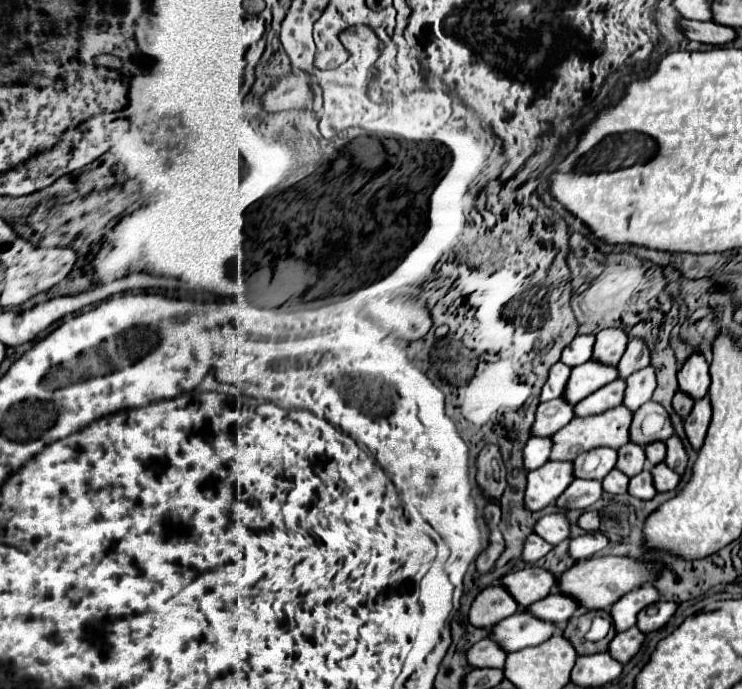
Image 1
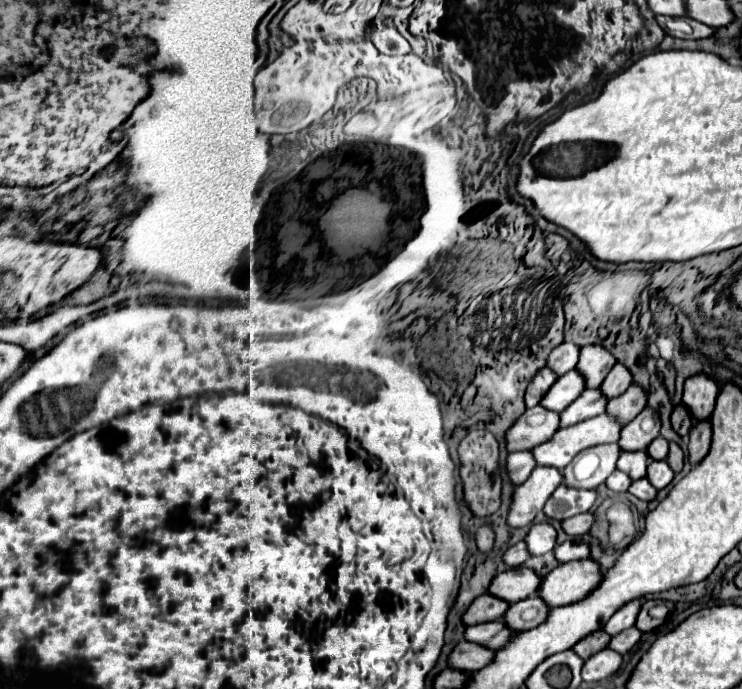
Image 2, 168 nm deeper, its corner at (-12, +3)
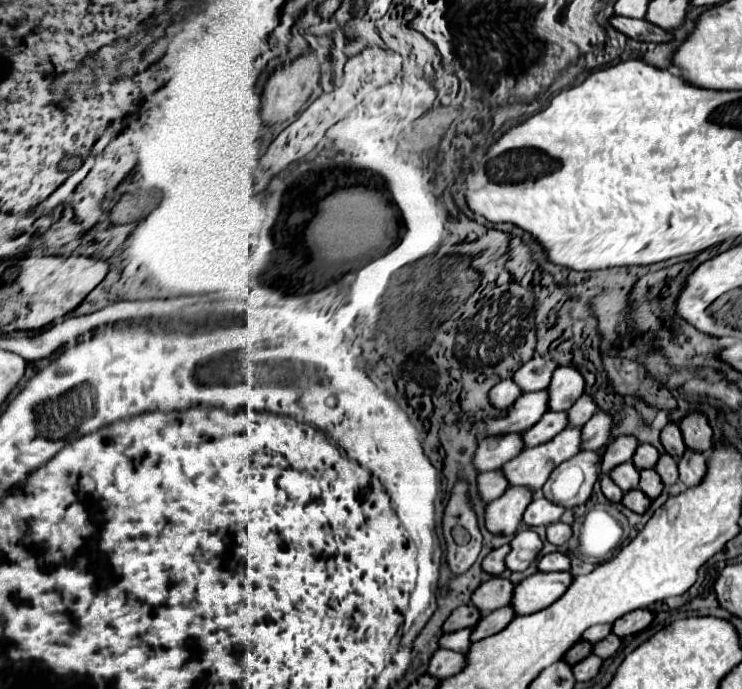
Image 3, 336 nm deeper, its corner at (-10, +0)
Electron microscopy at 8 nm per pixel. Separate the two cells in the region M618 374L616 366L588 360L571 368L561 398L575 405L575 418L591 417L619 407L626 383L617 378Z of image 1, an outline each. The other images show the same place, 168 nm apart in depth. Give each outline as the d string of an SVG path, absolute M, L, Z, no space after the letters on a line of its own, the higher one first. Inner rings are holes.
M588 360L587 363L571 368L561 398L567 400L571 405L576 405L581 399L588 397L590 393L616 380L618 374L616 366Z
M616 379L590 393L588 397L581 399L575 405L575 418L591 417L599 415L622 405L625 393L625 380Z

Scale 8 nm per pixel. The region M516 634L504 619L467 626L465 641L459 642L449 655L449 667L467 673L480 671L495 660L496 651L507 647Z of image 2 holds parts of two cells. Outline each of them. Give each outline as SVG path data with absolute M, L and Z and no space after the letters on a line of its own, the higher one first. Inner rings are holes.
M500 619L467 626L465 641L475 642L475 644L481 644L488 649L497 651L507 647L512 639L515 639L516 634L517 631L508 627L504 619Z
M462 641L454 647L449 656L449 667L472 673L491 664L495 660L496 651L475 642Z

